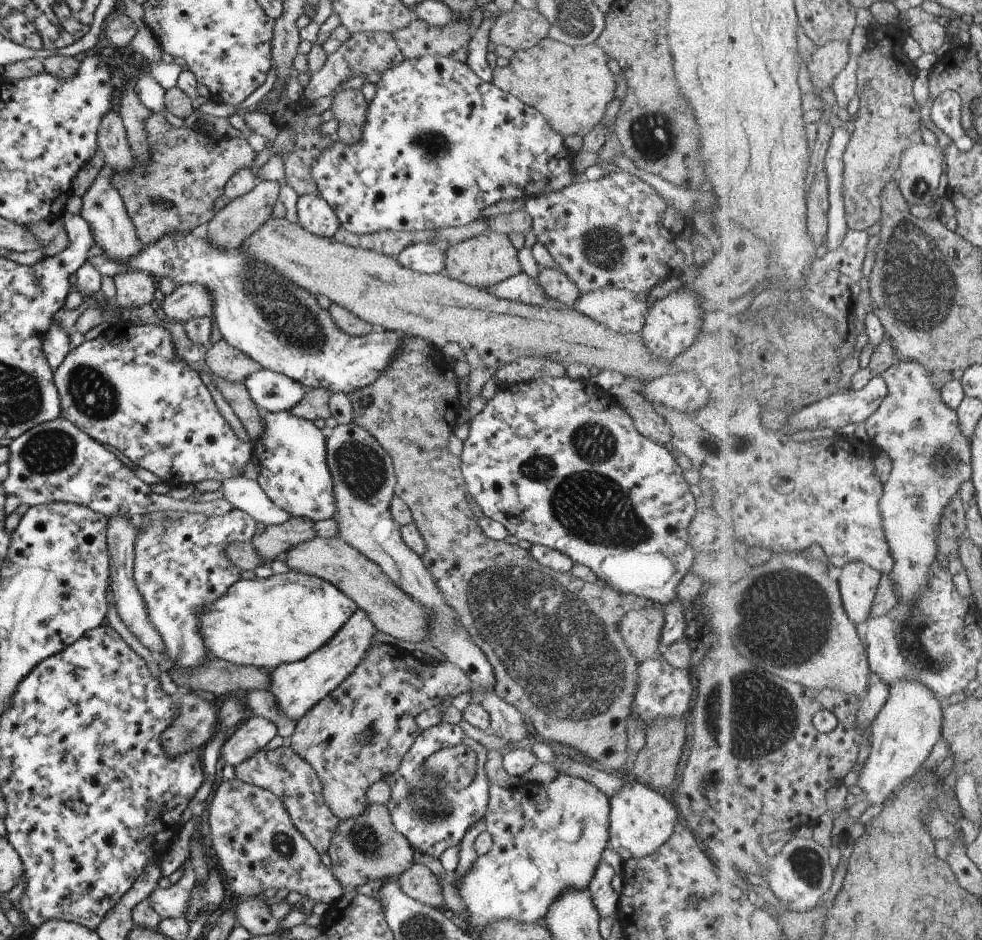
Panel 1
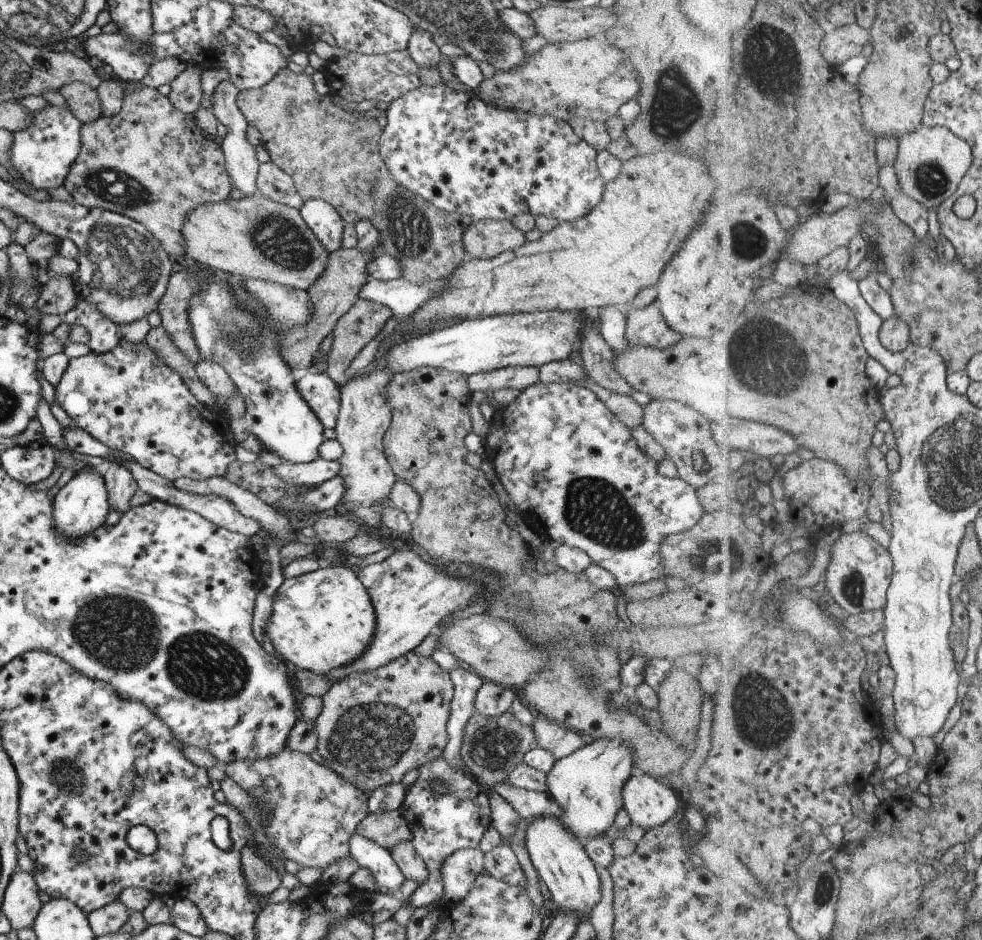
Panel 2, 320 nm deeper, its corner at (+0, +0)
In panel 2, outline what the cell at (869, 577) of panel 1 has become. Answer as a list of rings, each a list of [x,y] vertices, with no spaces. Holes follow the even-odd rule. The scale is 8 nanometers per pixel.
[[[860,529],[831,544],[831,559],[824,579],[827,592],[850,615],[884,610],[894,575],[894,558],[880,542]]]

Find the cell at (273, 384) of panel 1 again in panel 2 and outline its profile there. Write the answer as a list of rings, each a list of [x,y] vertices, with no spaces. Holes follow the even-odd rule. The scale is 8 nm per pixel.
[[[307,371],[294,382],[295,391],[315,413],[323,428],[334,428],[339,408],[340,388],[325,373]]]

